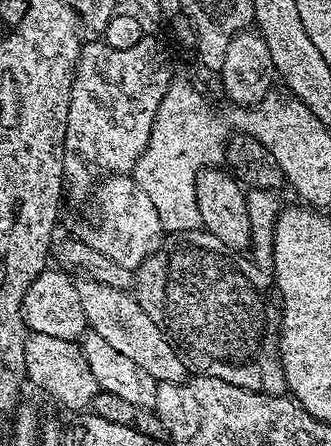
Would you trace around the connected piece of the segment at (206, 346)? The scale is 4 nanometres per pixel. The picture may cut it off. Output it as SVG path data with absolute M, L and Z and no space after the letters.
M203 227L173 236L163 247L155 249L135 270L134 296L142 311L154 319L164 336L176 346L193 374L222 379L234 387L255 393L275 397L288 393L286 375L280 362L279 293L270 292L269 274L259 269L255 261L226 247L222 239L210 235Z

